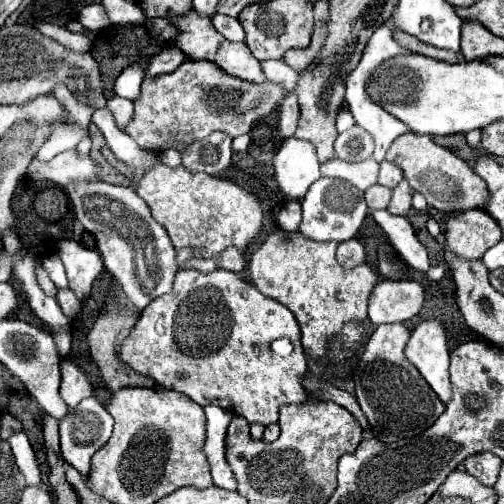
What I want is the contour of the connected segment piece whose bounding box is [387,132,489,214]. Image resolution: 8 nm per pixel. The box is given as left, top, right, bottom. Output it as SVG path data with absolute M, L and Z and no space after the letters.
M407 132L399 136L387 150L387 160L397 164L403 170L409 186L415 192L421 192L427 198L429 206L445 214L461 212L469 208L485 208L485 202L487 202L485 198L489 198L489 190L485 182L469 168L465 160L455 156L449 148L437 146L433 138L427 134L421 136L415 132Z

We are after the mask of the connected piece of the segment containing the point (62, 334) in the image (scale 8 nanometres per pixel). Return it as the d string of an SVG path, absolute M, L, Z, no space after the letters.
M59 330L59 332L53 332L53 338L57 342L57 348L59 348L59 354L65 356L71 348L71 334L67 330Z

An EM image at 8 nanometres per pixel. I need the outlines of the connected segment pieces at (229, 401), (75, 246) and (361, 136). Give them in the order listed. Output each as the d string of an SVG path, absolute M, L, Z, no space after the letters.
M217 268L215 272L211 274L203 274L199 270L179 270L177 276L175 276L175 284L173 284L173 290L169 294L163 294L159 298L155 298L143 312L141 312L141 318L137 320L135 328L131 328L131 334L123 340L123 346L121 346L121 360L133 368L135 372L139 374L145 374L149 378L153 378L159 386L163 388L169 388L169 390L177 390L177 392L183 392L187 394L189 398L193 398L197 404L215 404L215 406L221 406L225 408L227 412L231 414L237 414L237 416L243 416L249 424L273 424L279 420L279 408L281 406L287 406L287 404L297 404L297 402L305 402L305 388L301 384L305 372L307 372L307 356L303 352L303 346L301 346L301 332L299 332L299 324L295 320L295 316L279 302L275 302L273 298L267 298L263 296L251 282L239 278L235 272L229 272L229 270L223 270L223 268Z
M61 240L57 244L57 256L65 264L69 288L75 292L79 300L87 298L93 286L93 280L103 270L103 260L97 250L83 248L75 240Z
M351 128L337 136L335 152L345 162L367 160L373 154L373 138L363 128Z

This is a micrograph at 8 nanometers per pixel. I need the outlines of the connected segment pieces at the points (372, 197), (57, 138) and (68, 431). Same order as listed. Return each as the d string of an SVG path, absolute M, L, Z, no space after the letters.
M371 186L369 190L365 190L365 200L367 200L367 206L371 210L383 210L389 206L389 200L391 200L391 190L385 188L385 186Z
M73 122L53 124L53 134L51 134L51 138L39 148L36 158L41 161L49 161L59 153L75 148L85 134L87 134L87 132L85 132L83 128L79 128L77 124L73 124Z
M85 398L59 422L59 428L61 428L61 454L65 462L69 462L87 478L91 470L91 456L111 438L113 430L111 414L97 402L97 398Z

